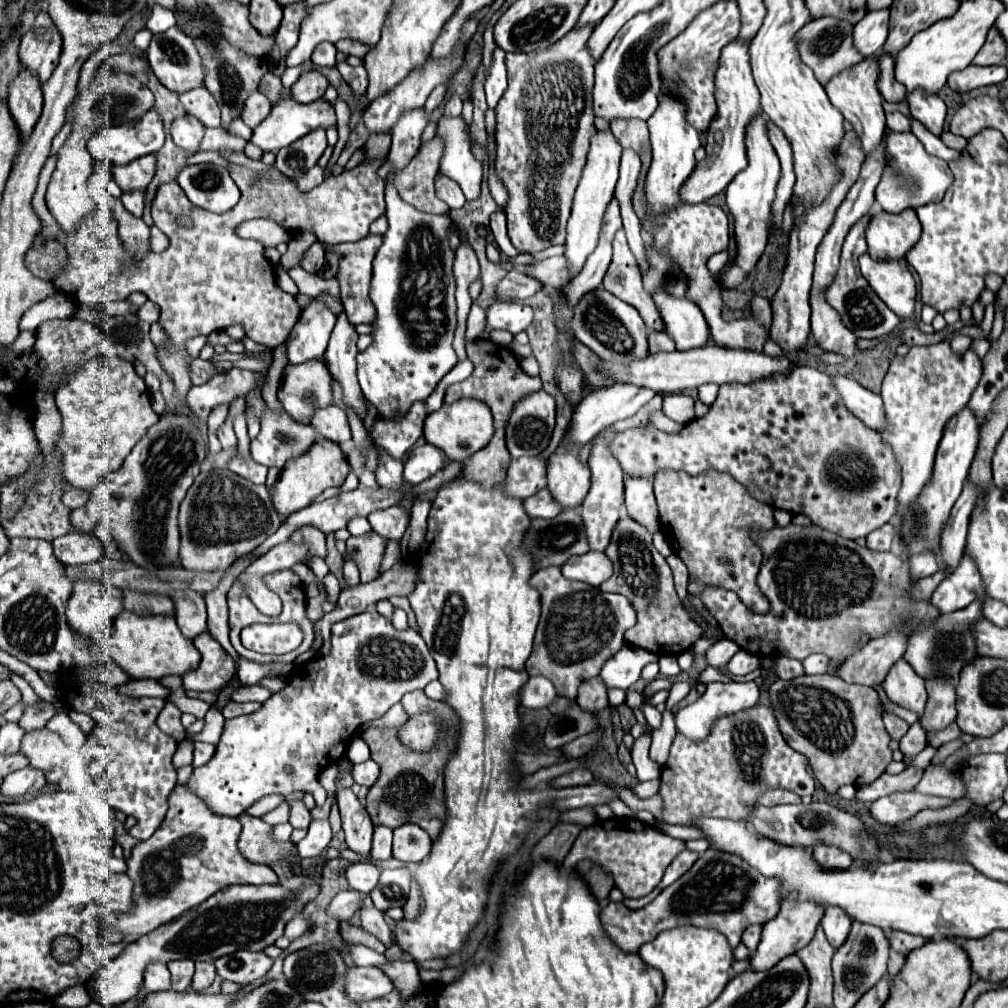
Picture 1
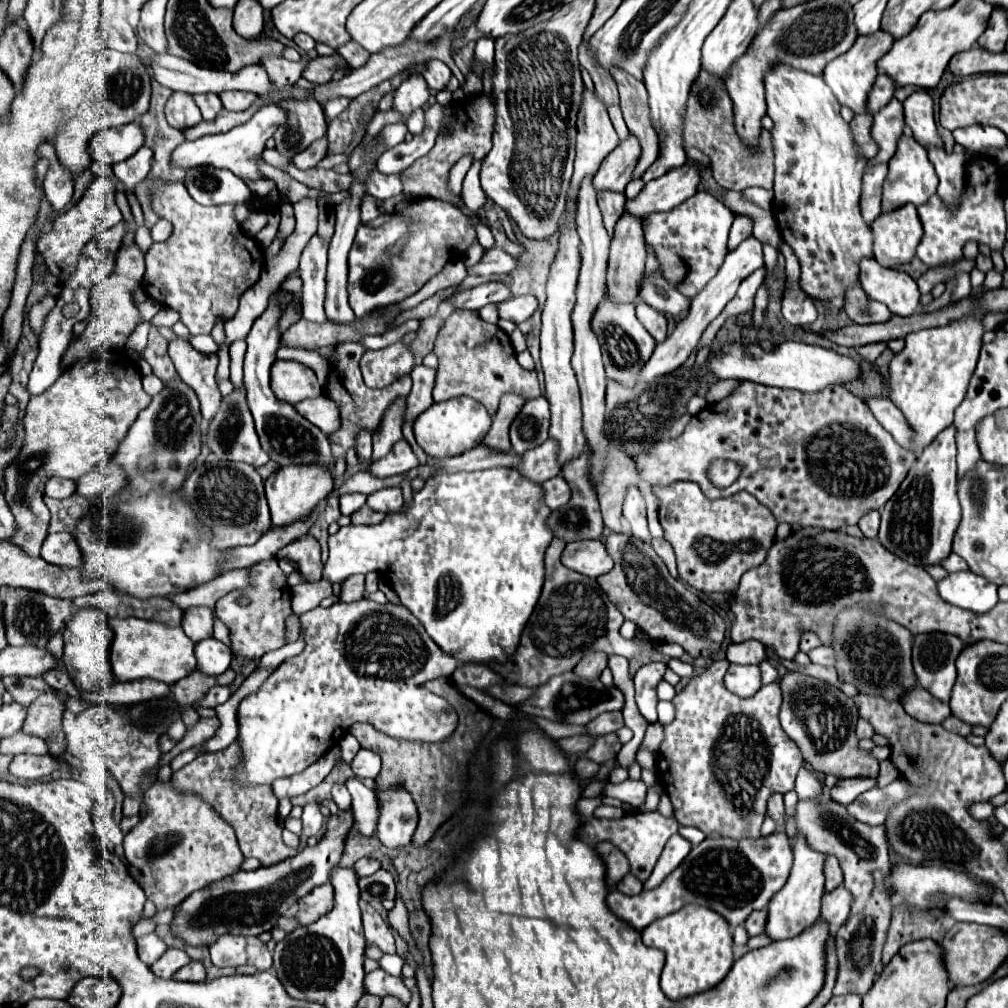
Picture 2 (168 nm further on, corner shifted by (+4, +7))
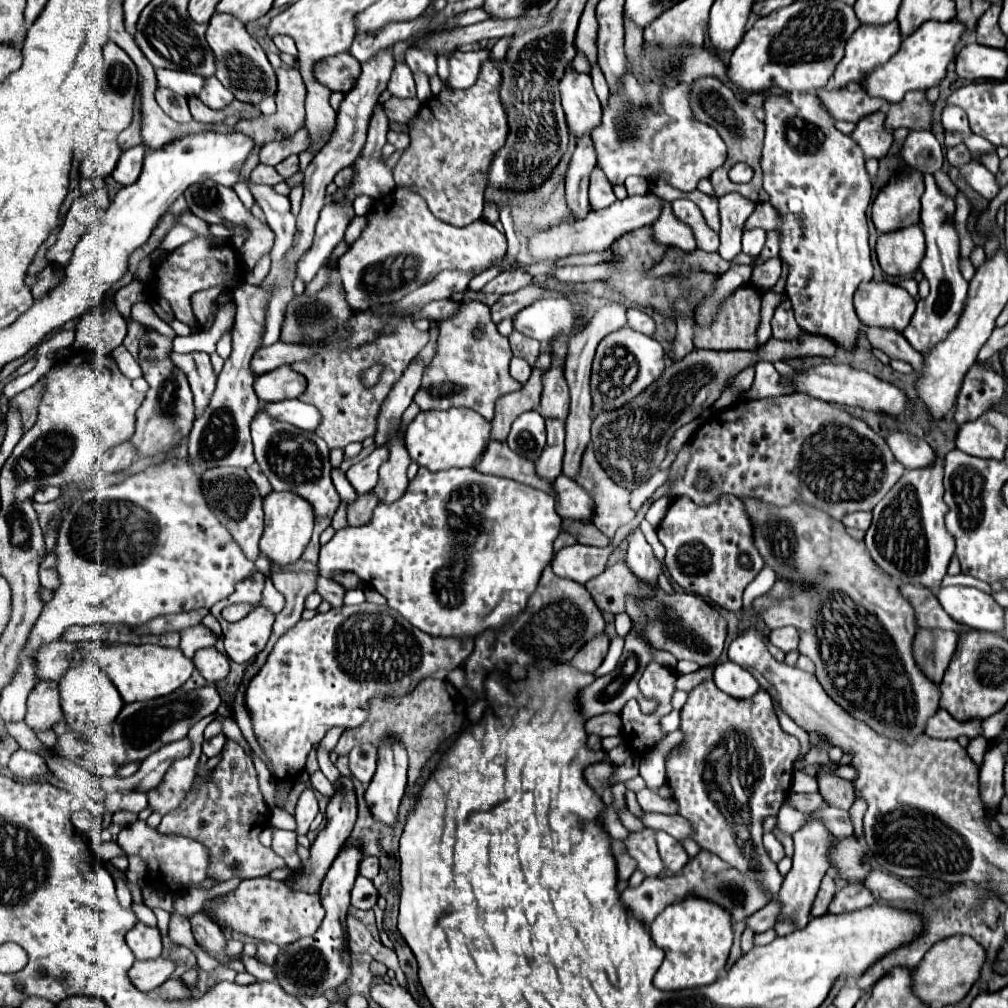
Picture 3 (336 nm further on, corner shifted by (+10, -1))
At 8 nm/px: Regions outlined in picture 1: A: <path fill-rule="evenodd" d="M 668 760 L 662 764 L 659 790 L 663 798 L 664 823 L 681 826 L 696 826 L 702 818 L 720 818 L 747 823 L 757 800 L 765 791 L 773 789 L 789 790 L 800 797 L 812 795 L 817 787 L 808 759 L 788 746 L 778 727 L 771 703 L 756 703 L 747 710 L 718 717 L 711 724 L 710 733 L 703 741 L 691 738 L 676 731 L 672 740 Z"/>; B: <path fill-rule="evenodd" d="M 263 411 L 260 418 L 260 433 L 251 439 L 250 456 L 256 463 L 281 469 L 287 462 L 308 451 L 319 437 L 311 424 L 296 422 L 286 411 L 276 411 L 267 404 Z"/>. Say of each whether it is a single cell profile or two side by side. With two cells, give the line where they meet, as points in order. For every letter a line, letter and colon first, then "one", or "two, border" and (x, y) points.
A: one
B: one

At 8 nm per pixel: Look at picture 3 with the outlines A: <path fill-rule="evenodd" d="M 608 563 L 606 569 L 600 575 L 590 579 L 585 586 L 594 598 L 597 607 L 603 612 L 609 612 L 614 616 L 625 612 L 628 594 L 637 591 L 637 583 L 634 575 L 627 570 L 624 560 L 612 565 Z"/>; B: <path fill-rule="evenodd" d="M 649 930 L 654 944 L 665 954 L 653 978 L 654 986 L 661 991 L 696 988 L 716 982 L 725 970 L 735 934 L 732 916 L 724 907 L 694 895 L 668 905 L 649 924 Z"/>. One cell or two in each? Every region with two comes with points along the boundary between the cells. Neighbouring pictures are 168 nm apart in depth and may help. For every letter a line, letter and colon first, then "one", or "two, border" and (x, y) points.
A: one
B: one

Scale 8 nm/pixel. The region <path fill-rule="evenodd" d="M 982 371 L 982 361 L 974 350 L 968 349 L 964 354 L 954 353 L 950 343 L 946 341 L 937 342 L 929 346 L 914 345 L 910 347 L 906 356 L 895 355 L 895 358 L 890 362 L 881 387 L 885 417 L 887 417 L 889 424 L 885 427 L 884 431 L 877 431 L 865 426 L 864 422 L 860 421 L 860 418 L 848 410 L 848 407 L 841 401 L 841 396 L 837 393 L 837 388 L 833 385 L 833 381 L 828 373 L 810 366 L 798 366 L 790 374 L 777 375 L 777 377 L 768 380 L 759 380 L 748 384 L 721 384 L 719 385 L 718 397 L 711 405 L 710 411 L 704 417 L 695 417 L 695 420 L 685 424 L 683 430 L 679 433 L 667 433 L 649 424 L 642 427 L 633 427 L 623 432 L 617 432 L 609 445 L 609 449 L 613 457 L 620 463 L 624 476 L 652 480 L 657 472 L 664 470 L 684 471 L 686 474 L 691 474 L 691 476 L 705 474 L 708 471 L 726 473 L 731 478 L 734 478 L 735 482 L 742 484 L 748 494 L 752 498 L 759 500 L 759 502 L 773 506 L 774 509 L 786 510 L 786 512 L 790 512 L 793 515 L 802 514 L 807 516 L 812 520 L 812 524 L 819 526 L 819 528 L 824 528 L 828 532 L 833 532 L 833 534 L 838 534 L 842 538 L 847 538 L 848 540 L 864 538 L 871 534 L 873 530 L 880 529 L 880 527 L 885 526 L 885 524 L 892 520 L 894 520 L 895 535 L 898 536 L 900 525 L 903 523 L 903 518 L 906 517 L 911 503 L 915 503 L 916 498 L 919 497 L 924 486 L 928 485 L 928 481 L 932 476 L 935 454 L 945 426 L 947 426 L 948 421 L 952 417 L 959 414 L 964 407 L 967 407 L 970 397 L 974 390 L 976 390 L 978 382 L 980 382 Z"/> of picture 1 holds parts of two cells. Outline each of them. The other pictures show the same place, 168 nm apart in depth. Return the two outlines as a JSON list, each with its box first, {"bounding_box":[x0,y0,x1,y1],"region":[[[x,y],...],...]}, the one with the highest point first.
[{"bounding_box":[879,341,982,536],"region":[[[946,341],[929,346],[911,346],[906,356],[895,355],[890,362],[881,387],[885,417],[889,424],[879,433],[892,447],[901,469],[901,487],[893,523],[896,536],[911,503],[915,503],[924,486],[928,485],[945,426],[967,407],[982,371],[982,361],[974,350],[968,349],[964,354],[954,353]]]},{"bounding_box":[609,366,901,540],"region":[[[798,366],[792,373],[787,375],[777,375],[777,377],[768,380],[759,380],[748,384],[721,384],[716,401],[710,407],[710,411],[704,417],[695,417],[695,420],[685,424],[683,430],[679,433],[667,433],[663,430],[656,429],[651,425],[642,427],[633,427],[623,432],[617,432],[615,438],[609,445],[613,457],[620,463],[624,476],[640,477],[654,479],[657,472],[664,470],[684,471],[691,476],[705,474],[708,471],[726,473],[734,478],[735,482],[742,484],[752,498],[773,506],[774,509],[786,510],[790,514],[802,514],[812,520],[812,524],[824,528],[828,532],[838,534],[848,540],[864,538],[871,534],[873,530],[880,529],[888,522],[894,520],[897,513],[897,498],[901,487],[901,469],[895,458],[892,447],[888,445],[881,437],[879,431],[865,426],[860,418],[852,414],[848,407],[841,401],[841,396],[837,393],[837,388],[828,373],[821,369],[810,366]]]}]

